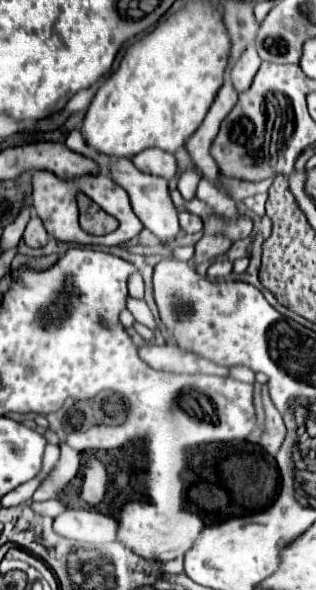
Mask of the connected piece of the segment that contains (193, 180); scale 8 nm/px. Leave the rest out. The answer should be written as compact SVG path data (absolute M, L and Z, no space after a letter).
M190 170L190 172L184 172L178 180L178 190L182 194L184 200L192 200L194 198L194 192L196 192L196 186L200 182L200 176L196 170Z

